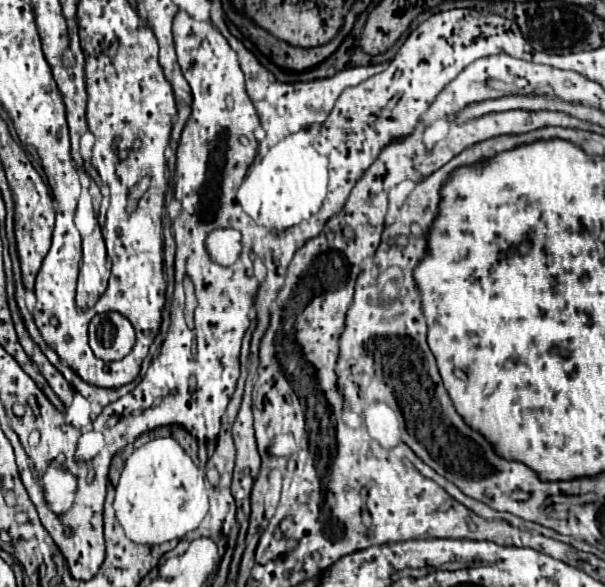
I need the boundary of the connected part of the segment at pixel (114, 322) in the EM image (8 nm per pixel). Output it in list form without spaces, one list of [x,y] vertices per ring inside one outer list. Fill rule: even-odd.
[[[119,312],[97,314],[89,322],[89,346],[103,362],[125,358],[135,344],[135,330],[131,322]]]

